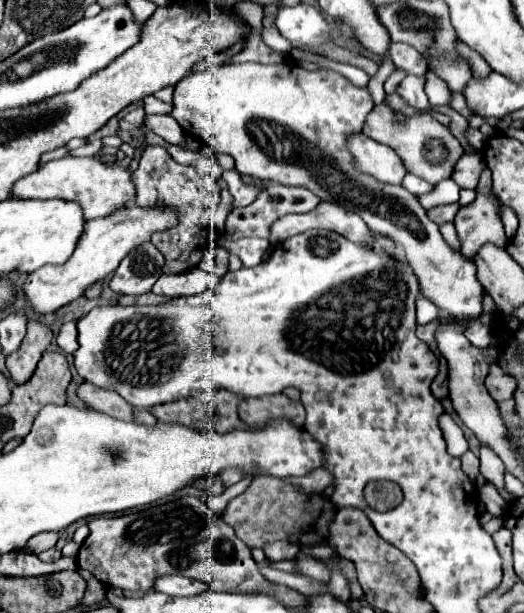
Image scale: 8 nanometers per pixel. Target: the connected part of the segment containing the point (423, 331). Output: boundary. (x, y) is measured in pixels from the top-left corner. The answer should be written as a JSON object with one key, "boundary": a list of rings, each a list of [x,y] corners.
{"boundary":[[[432,320],[432,322],[424,324],[424,326],[418,326],[418,330],[416,330],[416,336],[418,336],[422,342],[426,342],[434,354],[438,352],[438,346],[436,346],[436,340],[434,340],[436,328],[438,328],[438,320]]]}

